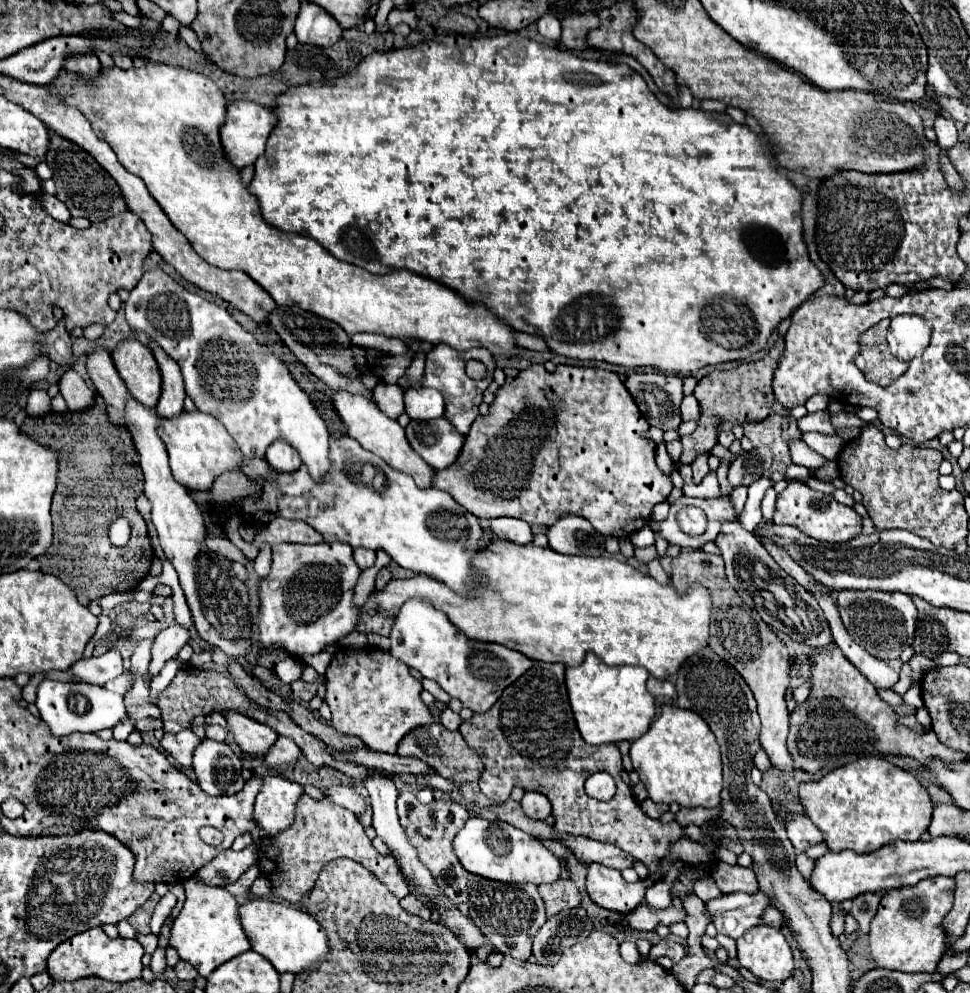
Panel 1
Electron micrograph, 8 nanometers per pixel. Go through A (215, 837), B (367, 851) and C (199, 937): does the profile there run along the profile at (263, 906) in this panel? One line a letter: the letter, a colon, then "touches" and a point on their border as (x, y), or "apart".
A: apart
B: touches (277, 899)
C: touches (243, 928)

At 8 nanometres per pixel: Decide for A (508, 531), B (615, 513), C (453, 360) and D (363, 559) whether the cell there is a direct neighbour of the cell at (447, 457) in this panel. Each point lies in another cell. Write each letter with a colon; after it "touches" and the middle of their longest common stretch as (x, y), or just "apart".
A: apart
B: touches (456, 457)
C: touches (453, 426)
D: apart

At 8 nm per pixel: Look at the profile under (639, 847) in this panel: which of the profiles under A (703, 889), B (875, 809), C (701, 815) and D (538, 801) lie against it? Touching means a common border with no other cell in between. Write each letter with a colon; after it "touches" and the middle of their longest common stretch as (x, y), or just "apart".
A: apart
B: apart
C: touches (679, 824)
D: touches (543, 795)

